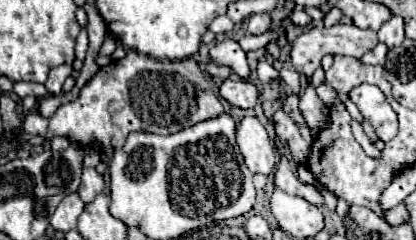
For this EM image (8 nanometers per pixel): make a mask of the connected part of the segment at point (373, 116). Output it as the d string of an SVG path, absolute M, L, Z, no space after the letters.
M361 84L351 90L349 98L361 110L365 120L371 122L381 140L391 140L397 134L397 114L377 86Z

